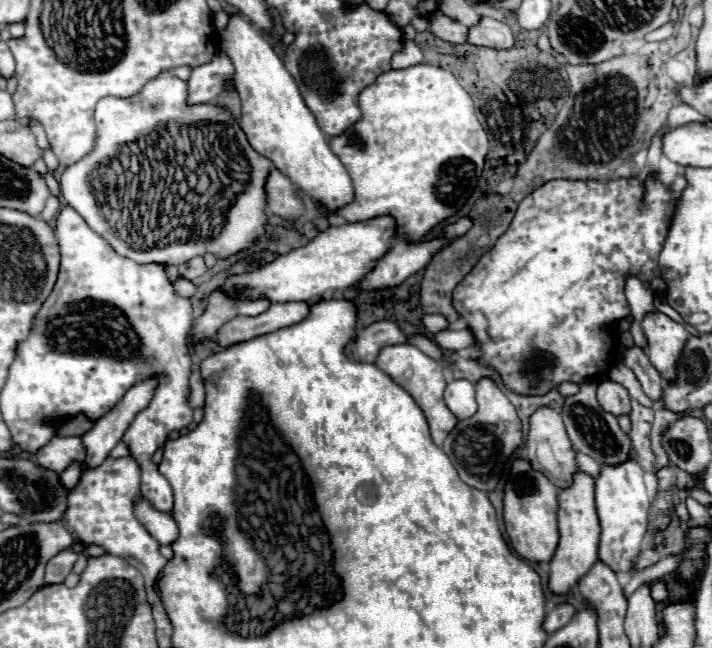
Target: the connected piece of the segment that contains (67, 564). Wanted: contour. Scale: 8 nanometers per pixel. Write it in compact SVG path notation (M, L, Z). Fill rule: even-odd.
M70 549L60 551L60 555L52 557L48 567L46 567L46 585L54 585L54 583L64 583L64 579L68 577L68 573L72 571L74 563L76 563L78 555Z

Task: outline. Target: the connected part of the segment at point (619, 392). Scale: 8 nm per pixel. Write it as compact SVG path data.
M604 379L598 383L598 403L604 411L612 415L628 415L630 413L630 397L626 387Z

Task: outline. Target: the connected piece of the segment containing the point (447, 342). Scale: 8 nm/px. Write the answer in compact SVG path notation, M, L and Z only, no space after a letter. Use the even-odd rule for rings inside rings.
M468 327L460 329L460 331L452 331L452 329L440 331L440 333L436 333L434 341L446 351L458 351L458 349L466 349L466 347L476 345L476 337L474 337L472 329L468 329Z

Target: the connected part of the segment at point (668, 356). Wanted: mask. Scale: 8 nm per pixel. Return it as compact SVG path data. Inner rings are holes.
M660 311L646 313L642 321L644 335L648 339L648 357L664 379L676 375L676 359L688 339L688 331L682 323L672 321Z

